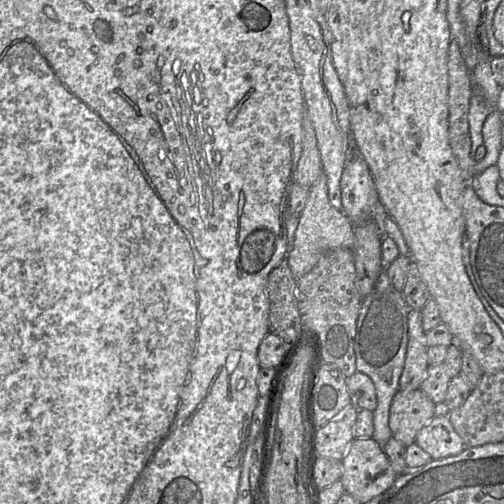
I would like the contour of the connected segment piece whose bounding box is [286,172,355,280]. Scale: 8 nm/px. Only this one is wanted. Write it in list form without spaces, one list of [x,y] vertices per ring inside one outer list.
[[[321,172],[309,189],[305,207],[299,215],[293,246],[286,256],[294,278],[297,280],[308,273],[328,250],[346,248],[354,252],[355,236],[353,231],[354,226],[344,212],[330,204],[326,175]]]

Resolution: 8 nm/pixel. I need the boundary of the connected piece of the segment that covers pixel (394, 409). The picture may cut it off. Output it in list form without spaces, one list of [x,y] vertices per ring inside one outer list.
[[[420,388],[399,390],[390,407],[392,436],[405,447],[415,443],[419,431],[435,417],[435,405]]]

